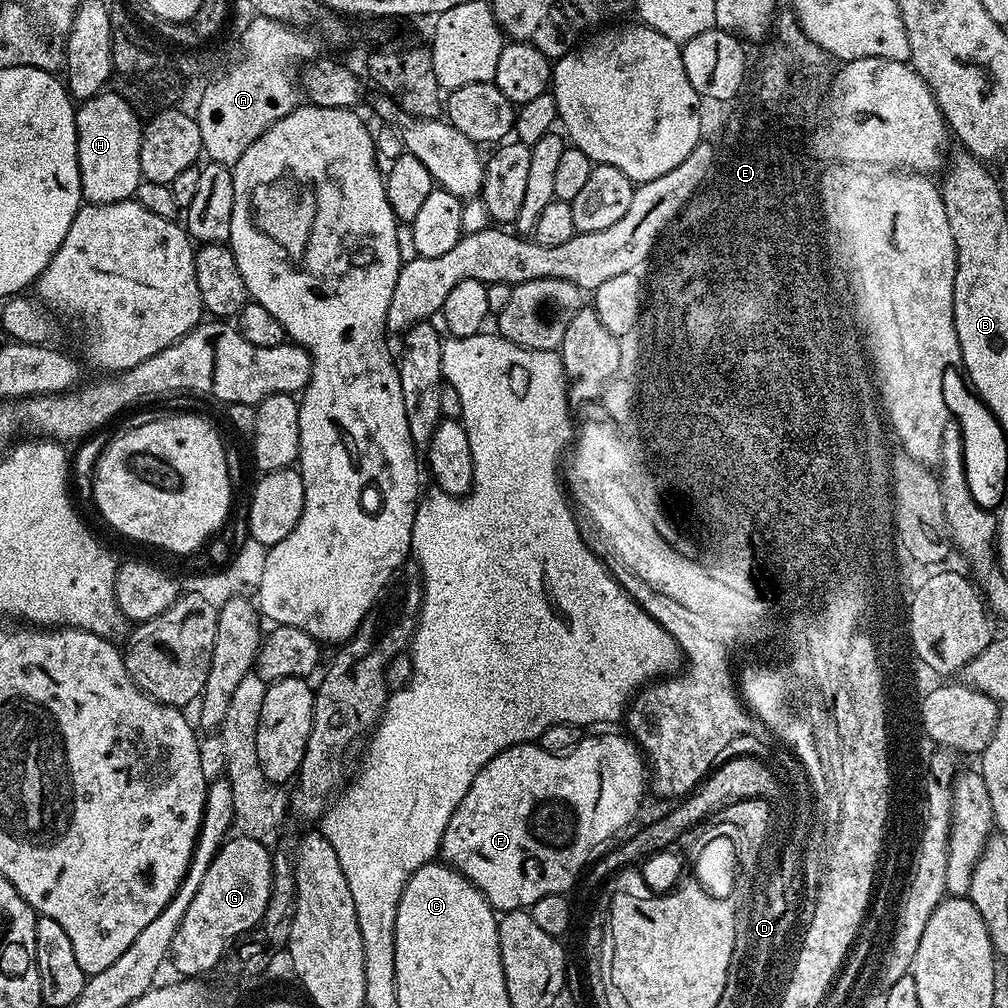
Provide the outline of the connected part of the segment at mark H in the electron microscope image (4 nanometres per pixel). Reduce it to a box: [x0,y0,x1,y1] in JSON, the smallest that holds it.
[76,90,142,204]

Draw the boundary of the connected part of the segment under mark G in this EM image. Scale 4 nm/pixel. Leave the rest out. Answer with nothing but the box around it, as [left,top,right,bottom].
[170,834,273,977]

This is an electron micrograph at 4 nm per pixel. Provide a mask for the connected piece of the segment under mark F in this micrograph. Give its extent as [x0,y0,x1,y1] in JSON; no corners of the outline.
[439,732,646,913]

